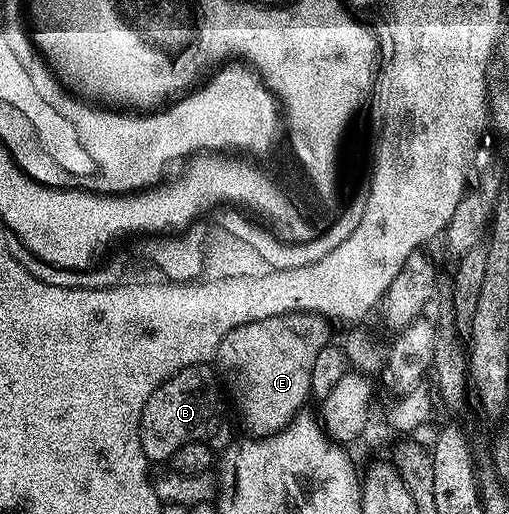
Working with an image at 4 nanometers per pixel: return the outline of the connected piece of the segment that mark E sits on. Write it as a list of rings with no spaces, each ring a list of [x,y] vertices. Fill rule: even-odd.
[[[284,313],[282,317],[271,315],[271,319],[243,323],[243,327],[235,327],[223,335],[223,343],[217,348],[215,369],[231,398],[236,416],[237,413],[241,416],[242,423],[250,429],[253,437],[269,437],[285,429],[306,408],[305,400],[311,397],[311,366],[319,351],[331,344],[329,325],[330,318],[319,313]]]

